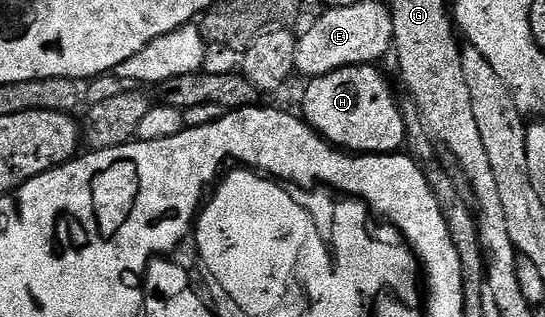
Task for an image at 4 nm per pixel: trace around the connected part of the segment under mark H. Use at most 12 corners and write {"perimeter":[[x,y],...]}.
{"perimeter":[[372,64],[314,76],[300,115],[336,148],[406,147],[399,96]]}

